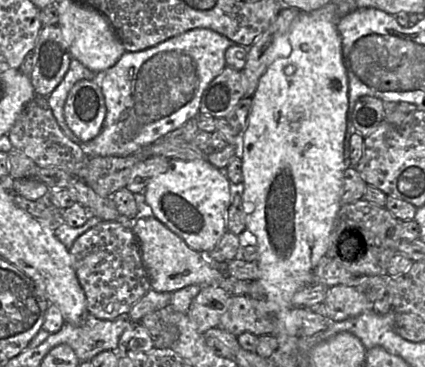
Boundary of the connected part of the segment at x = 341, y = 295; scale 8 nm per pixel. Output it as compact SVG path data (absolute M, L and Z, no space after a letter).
M346 285L329 287L323 303L328 318L334 322L356 317L373 307L363 292Z

